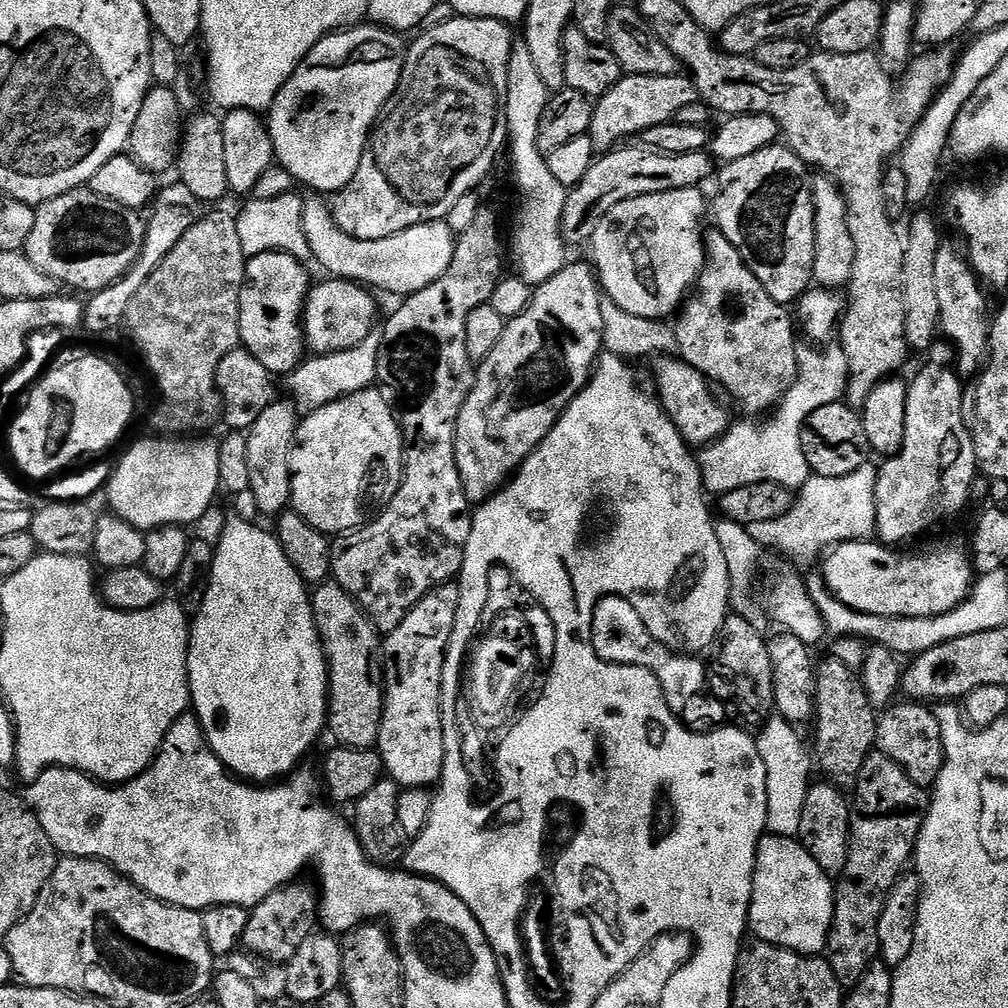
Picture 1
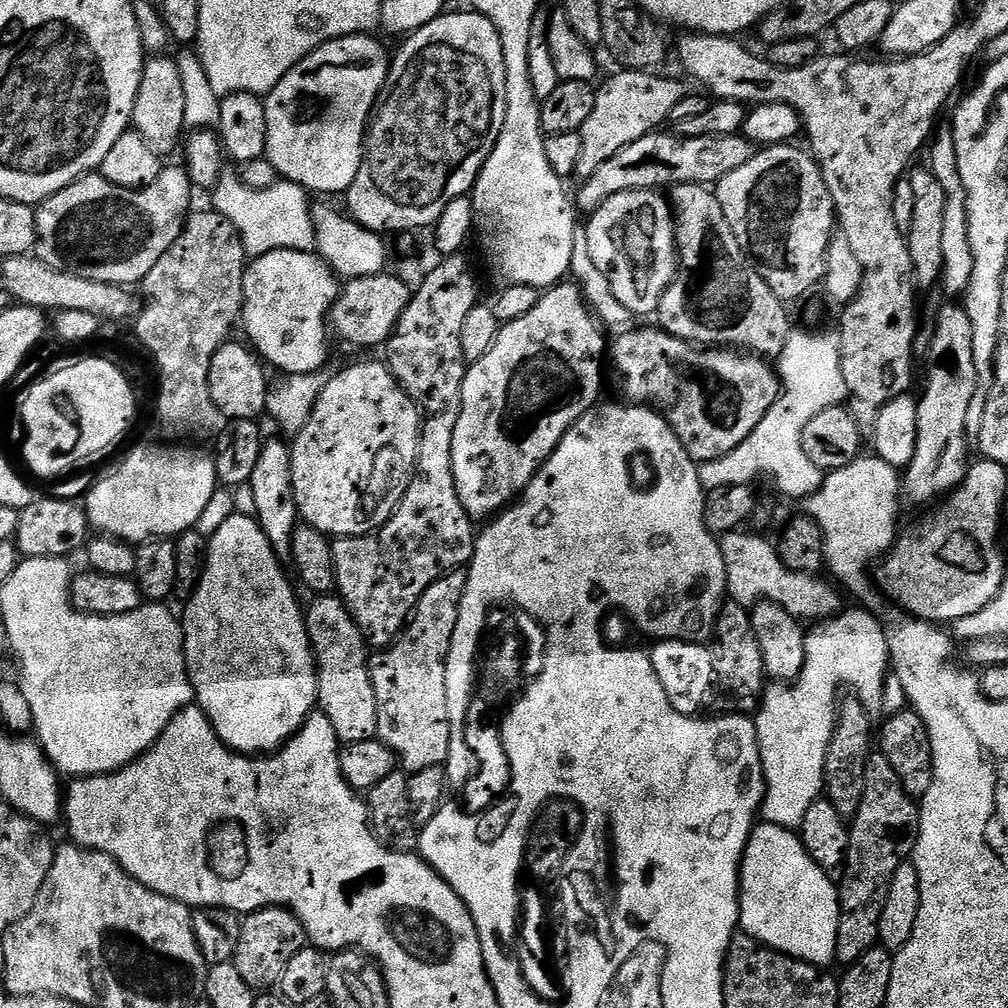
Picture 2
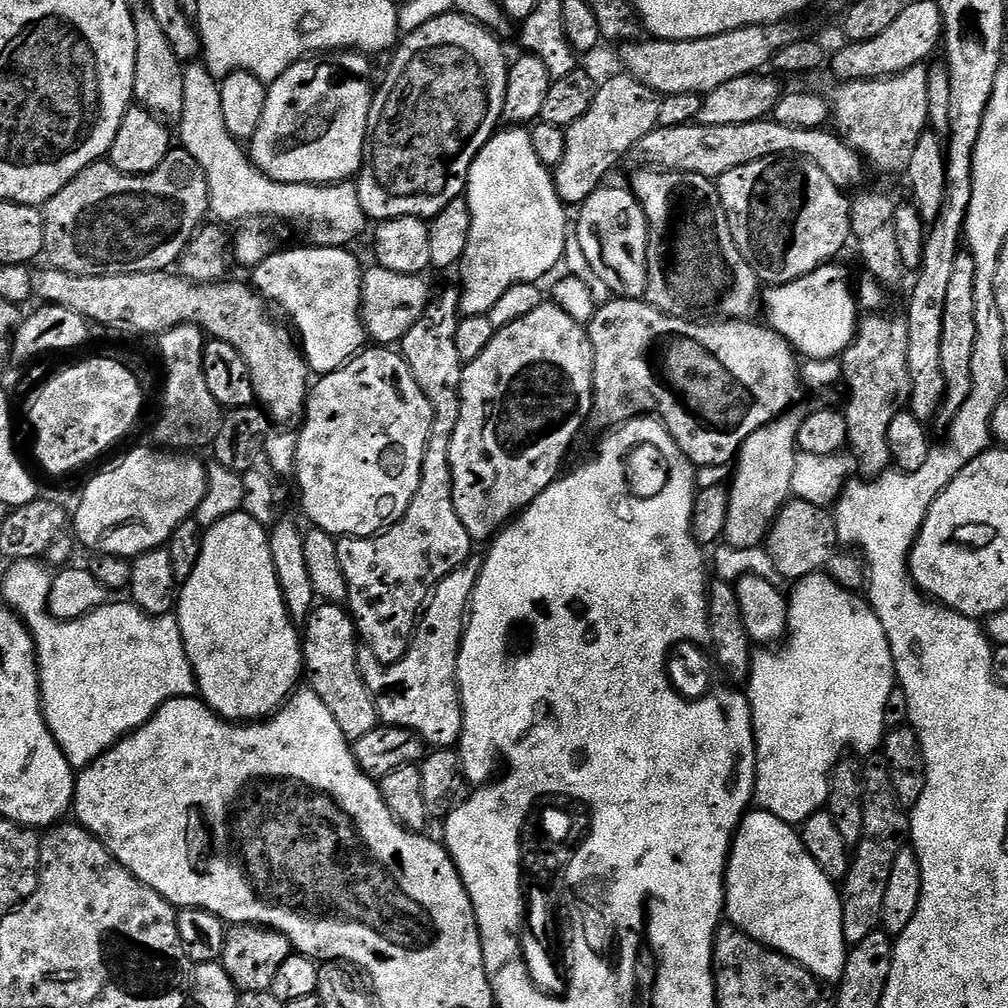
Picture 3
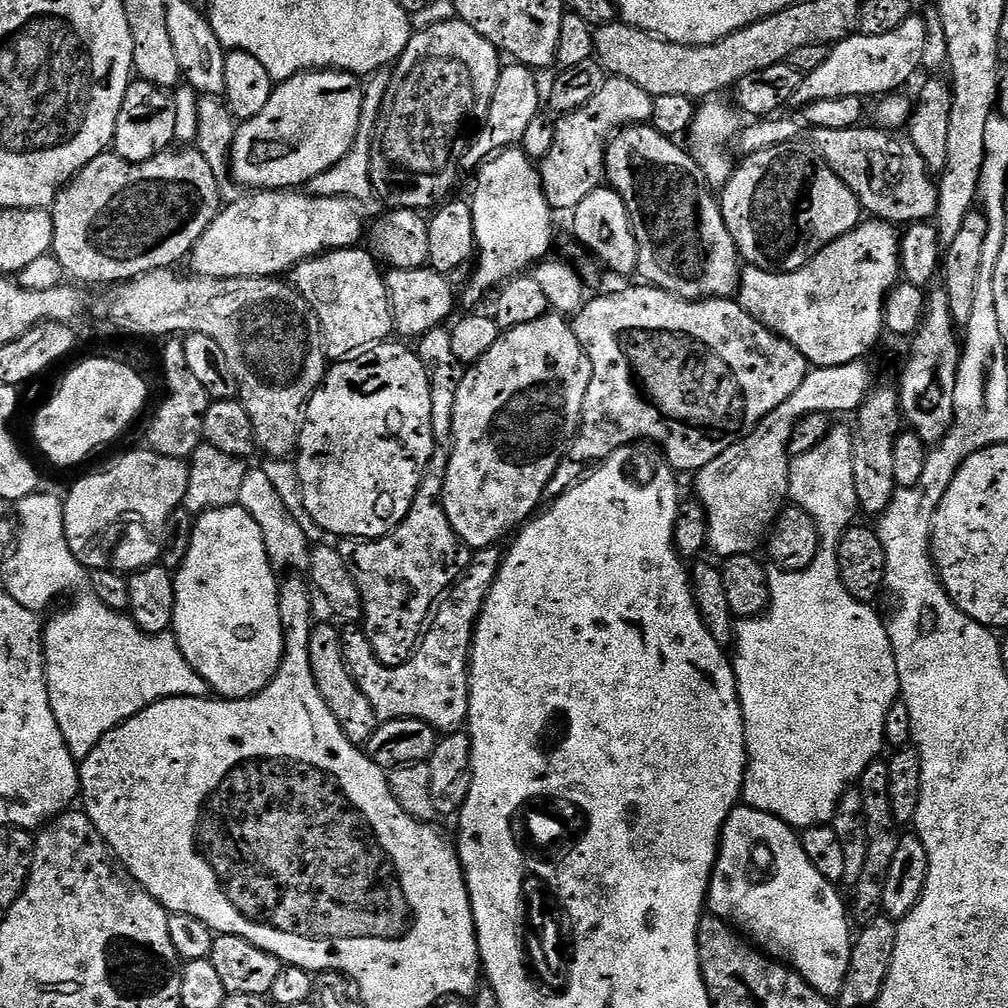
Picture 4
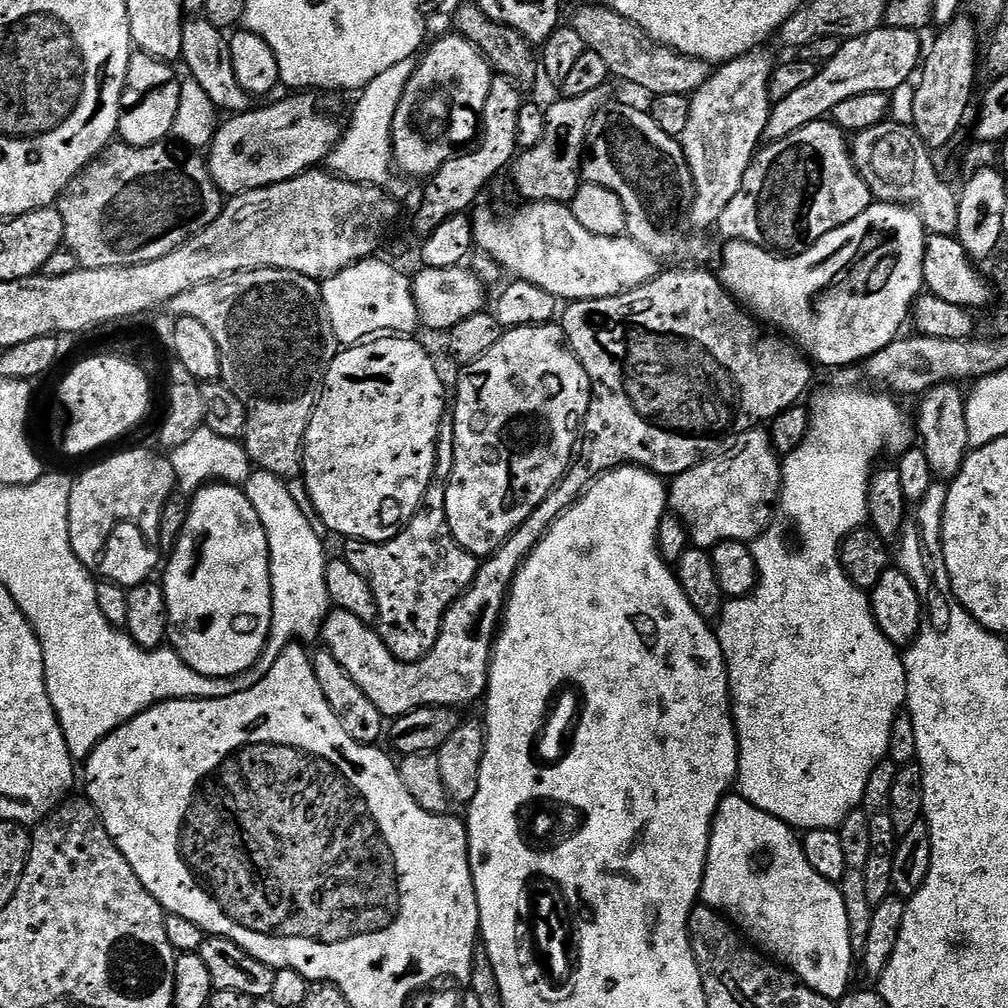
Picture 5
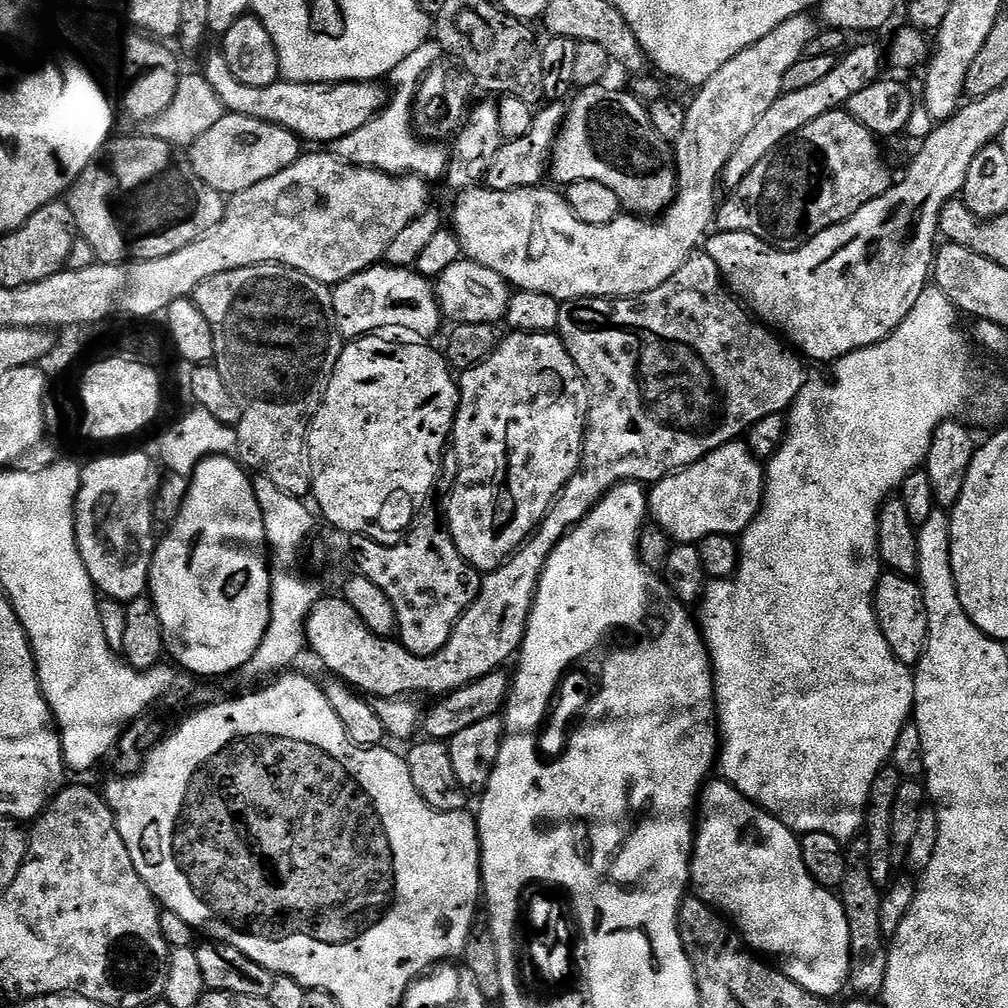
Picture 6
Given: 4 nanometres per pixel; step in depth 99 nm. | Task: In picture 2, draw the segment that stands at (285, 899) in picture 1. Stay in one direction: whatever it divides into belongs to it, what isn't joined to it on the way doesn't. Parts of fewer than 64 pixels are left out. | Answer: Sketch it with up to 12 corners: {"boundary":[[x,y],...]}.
{"boundary":[[286,908],[243,917],[231,963],[253,990],[272,990],[309,943]]}

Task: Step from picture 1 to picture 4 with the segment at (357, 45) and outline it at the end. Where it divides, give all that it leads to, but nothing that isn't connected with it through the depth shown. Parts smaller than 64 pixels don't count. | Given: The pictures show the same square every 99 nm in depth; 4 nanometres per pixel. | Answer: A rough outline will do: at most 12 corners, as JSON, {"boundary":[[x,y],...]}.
{"boundary":[[300,72],[243,121],[230,176],[296,190],[352,149],[365,85]]}

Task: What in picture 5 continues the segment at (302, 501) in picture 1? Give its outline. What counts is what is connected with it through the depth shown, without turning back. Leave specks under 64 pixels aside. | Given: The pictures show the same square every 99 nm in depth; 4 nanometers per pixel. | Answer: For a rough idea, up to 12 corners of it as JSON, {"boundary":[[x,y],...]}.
{"boundary":[[418,341],[337,351],[302,479],[381,544],[434,482],[444,380]]}

